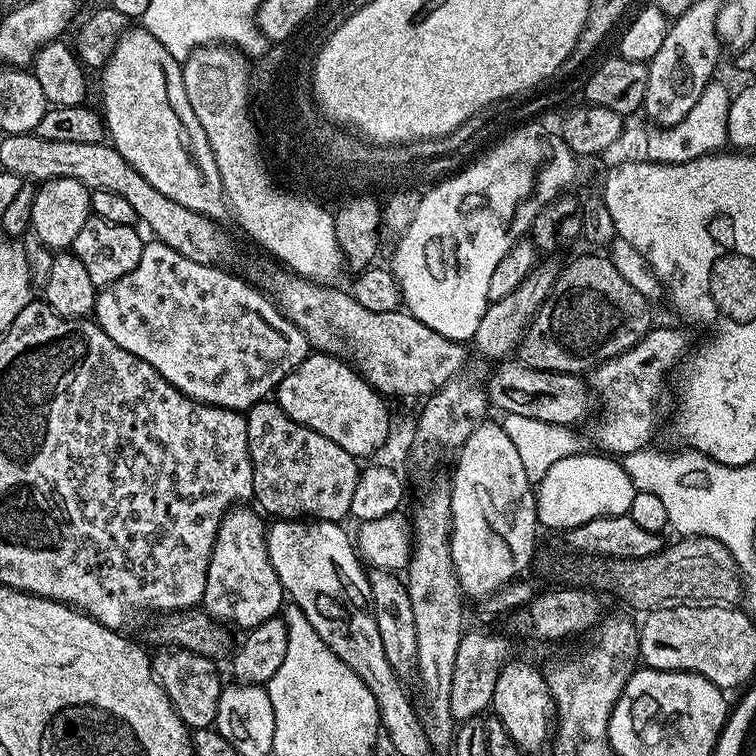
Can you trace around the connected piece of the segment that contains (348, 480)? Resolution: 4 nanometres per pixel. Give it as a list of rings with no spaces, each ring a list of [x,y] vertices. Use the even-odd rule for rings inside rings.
[[[271,399],[258,401],[246,413],[248,449],[252,463],[252,495],[270,517],[281,520],[311,518],[343,521],[350,513],[354,486],[362,468],[357,457],[322,434],[290,419]]]

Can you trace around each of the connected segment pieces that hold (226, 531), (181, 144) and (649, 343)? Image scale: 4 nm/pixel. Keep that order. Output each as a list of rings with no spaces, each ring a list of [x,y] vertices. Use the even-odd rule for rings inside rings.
[[[252,506],[233,507],[224,515],[218,526],[202,601],[203,611],[207,612],[217,624],[221,626],[233,624],[236,628],[244,628],[243,630],[257,628],[262,622],[273,619],[279,613],[276,611],[283,606],[284,602],[286,603],[283,584],[279,581],[267,553],[266,524],[260,521],[261,513],[255,507],[252,507],[253,509],[248,507]]]
[[[142,26],[131,27],[120,37],[108,64],[99,73],[100,92],[104,95],[102,119],[112,147],[118,150],[118,154],[122,154],[122,158],[126,158],[126,162],[130,162],[130,166],[134,166],[134,170],[138,170],[138,174],[142,174],[142,178],[146,178],[146,182],[150,182],[150,186],[154,186],[154,190],[158,190],[158,194],[166,194],[166,198],[178,202],[178,206],[220,222],[223,221],[224,212],[226,216],[226,201],[218,166],[211,162],[205,163],[203,172],[196,165],[192,148],[188,145],[188,128],[180,121],[172,105],[172,96],[168,93],[168,88],[181,87],[182,76],[177,68],[178,61],[168,53],[166,46],[162,46],[162,42],[158,42],[158,38],[154,38],[154,34]]]
[[[656,326],[645,334],[642,342],[592,369],[590,387],[599,403],[600,400],[604,403],[604,417],[592,432],[592,440],[601,453],[623,458],[632,452],[645,451],[651,445],[648,443],[660,419],[674,402],[673,389],[672,392],[668,389],[668,372],[676,367],[677,371],[689,352],[688,336],[682,329]]]

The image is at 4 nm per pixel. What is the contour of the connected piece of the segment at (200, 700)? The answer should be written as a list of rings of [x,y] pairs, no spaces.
[[[165,647],[152,656],[152,669],[170,698],[174,710],[189,729],[211,728],[218,714],[218,698],[222,691],[220,676],[216,673],[217,661],[211,656],[203,656],[185,648]]]

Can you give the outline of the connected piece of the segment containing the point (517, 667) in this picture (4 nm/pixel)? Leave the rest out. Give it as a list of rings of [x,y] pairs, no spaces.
[[[509,659],[494,682],[491,711],[500,719],[502,726],[506,726],[506,732],[519,745],[521,753],[536,752],[547,740],[549,743],[554,728],[554,709],[543,671],[535,672],[522,661]]]

